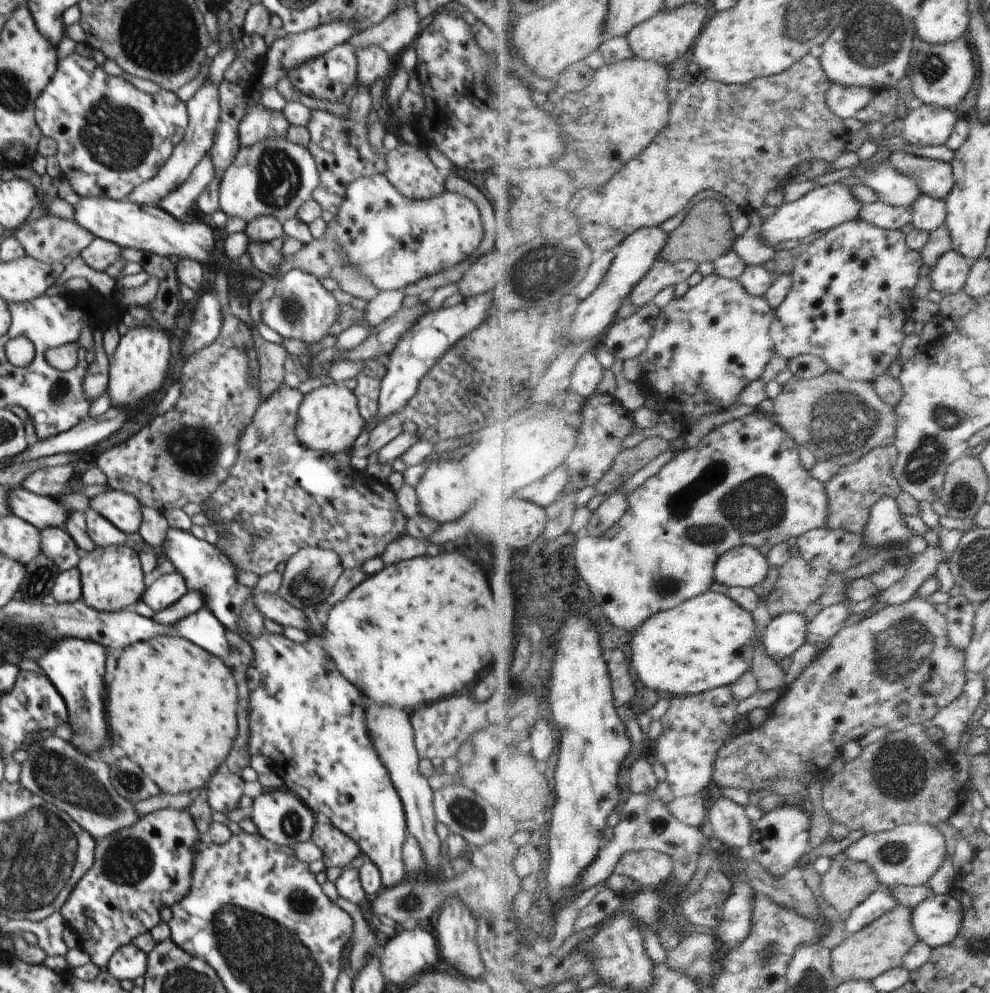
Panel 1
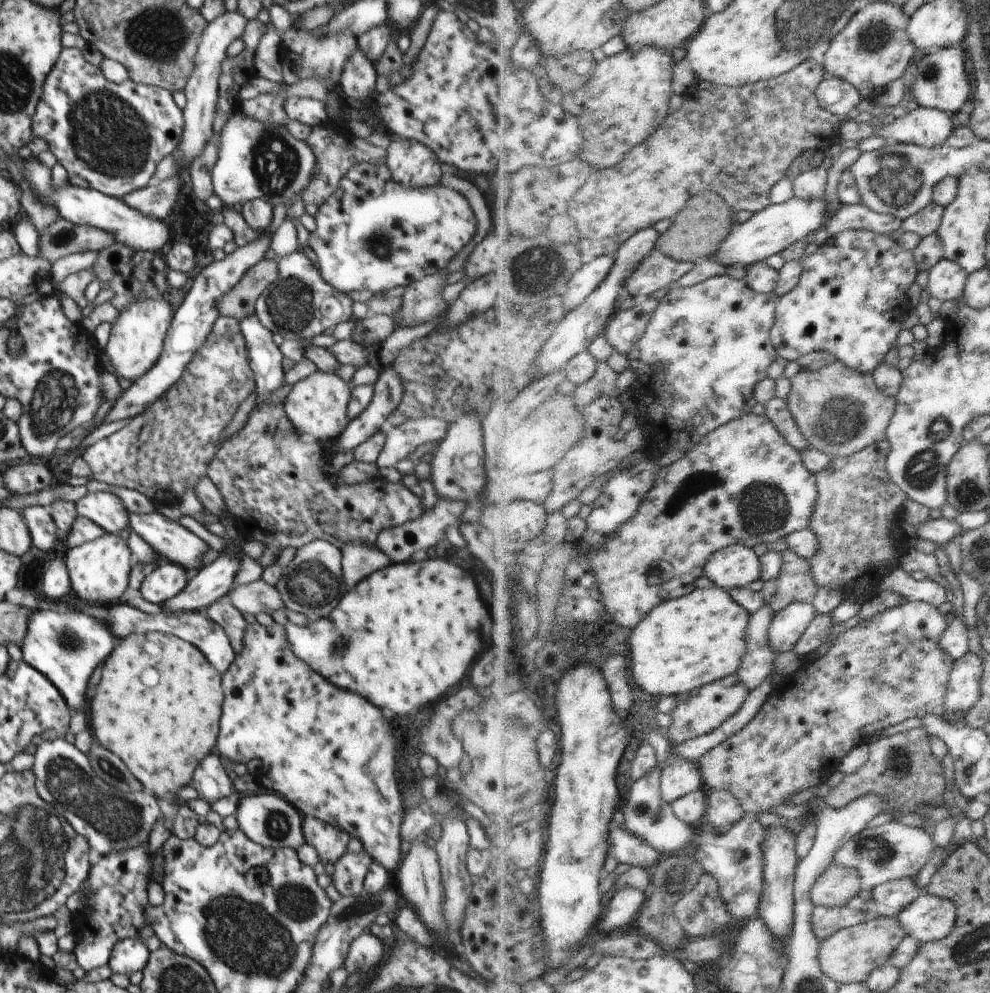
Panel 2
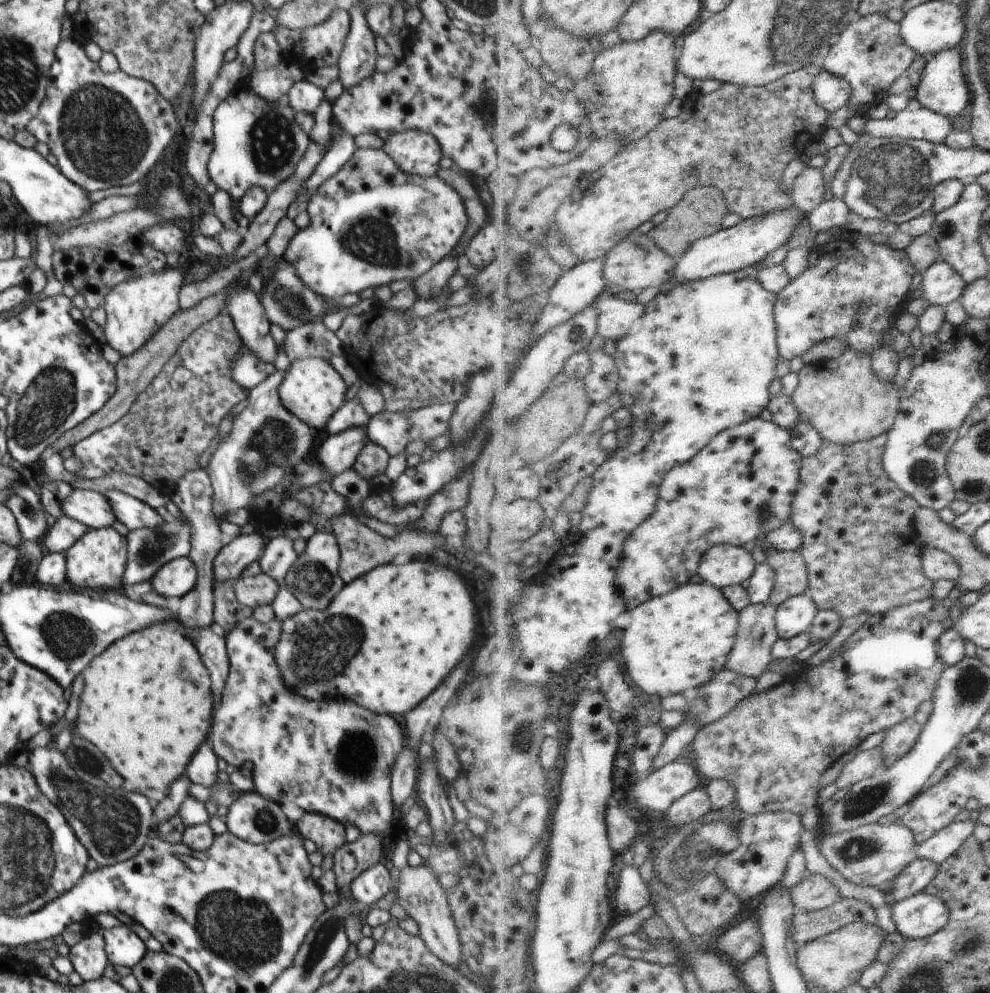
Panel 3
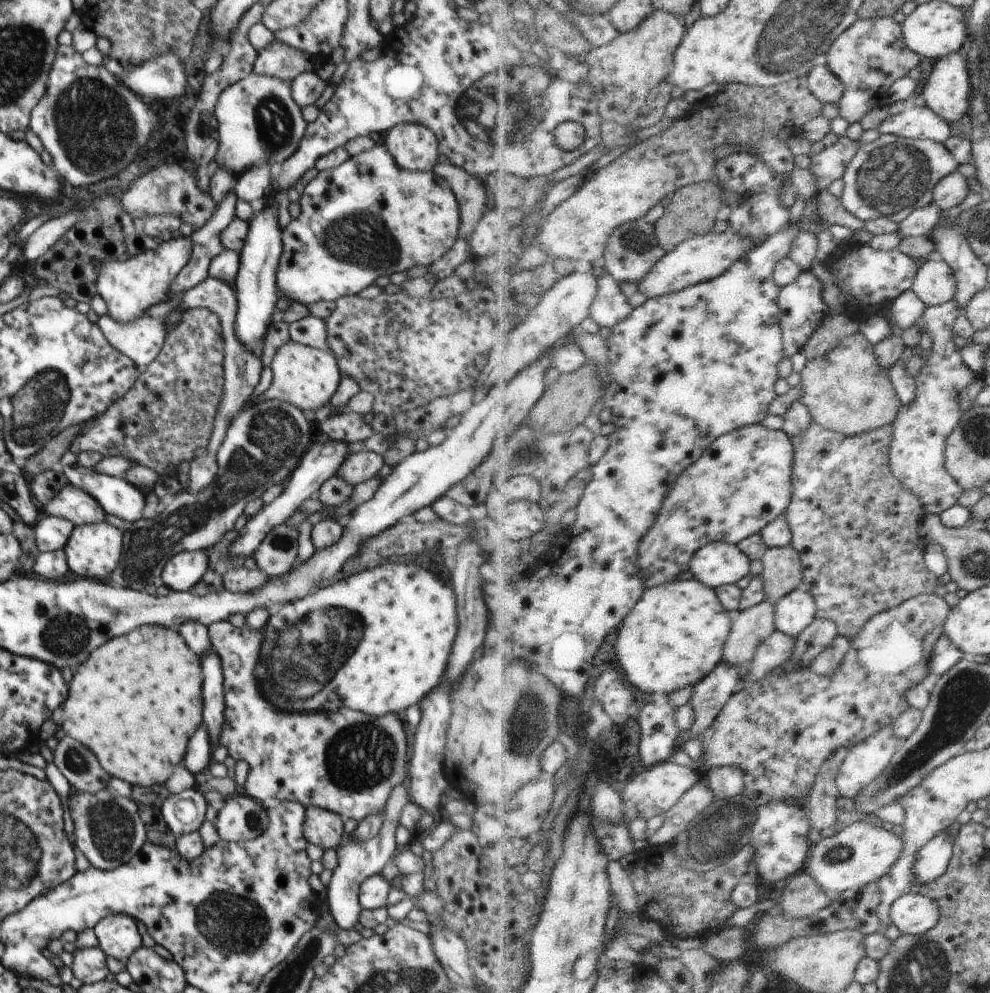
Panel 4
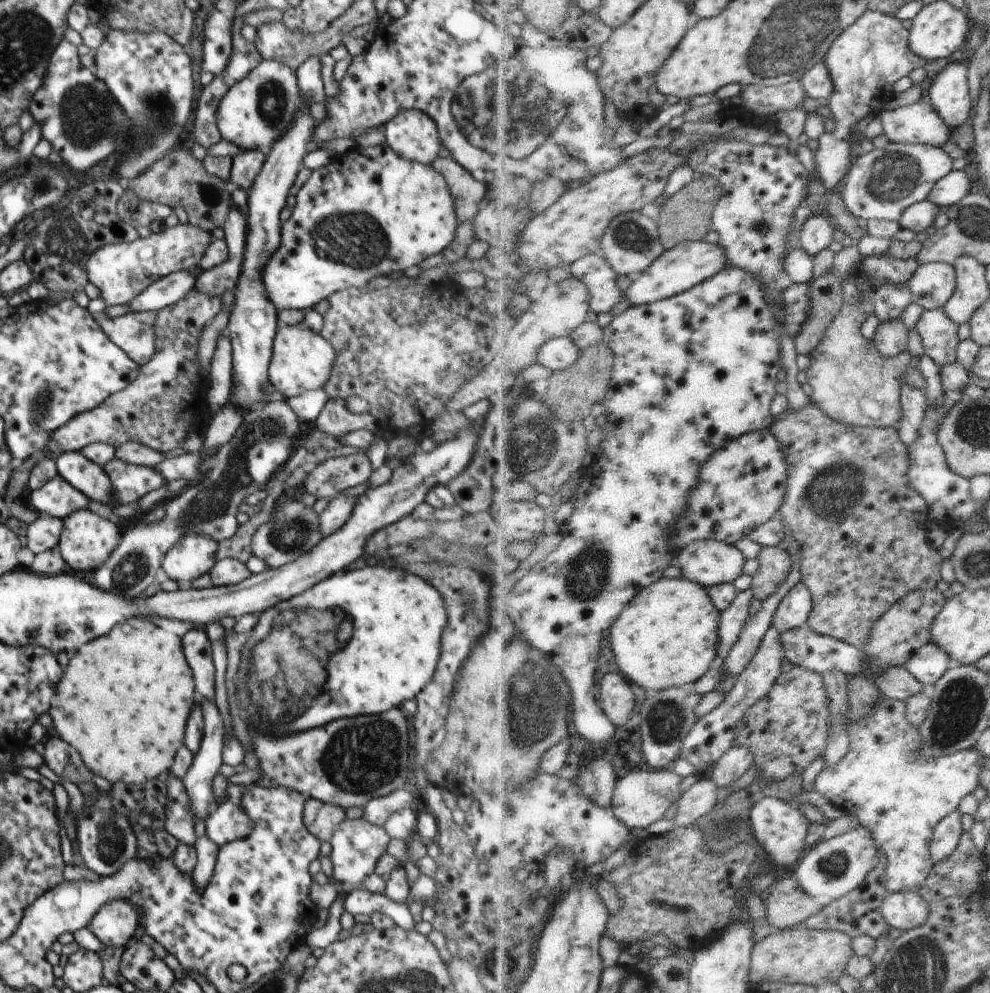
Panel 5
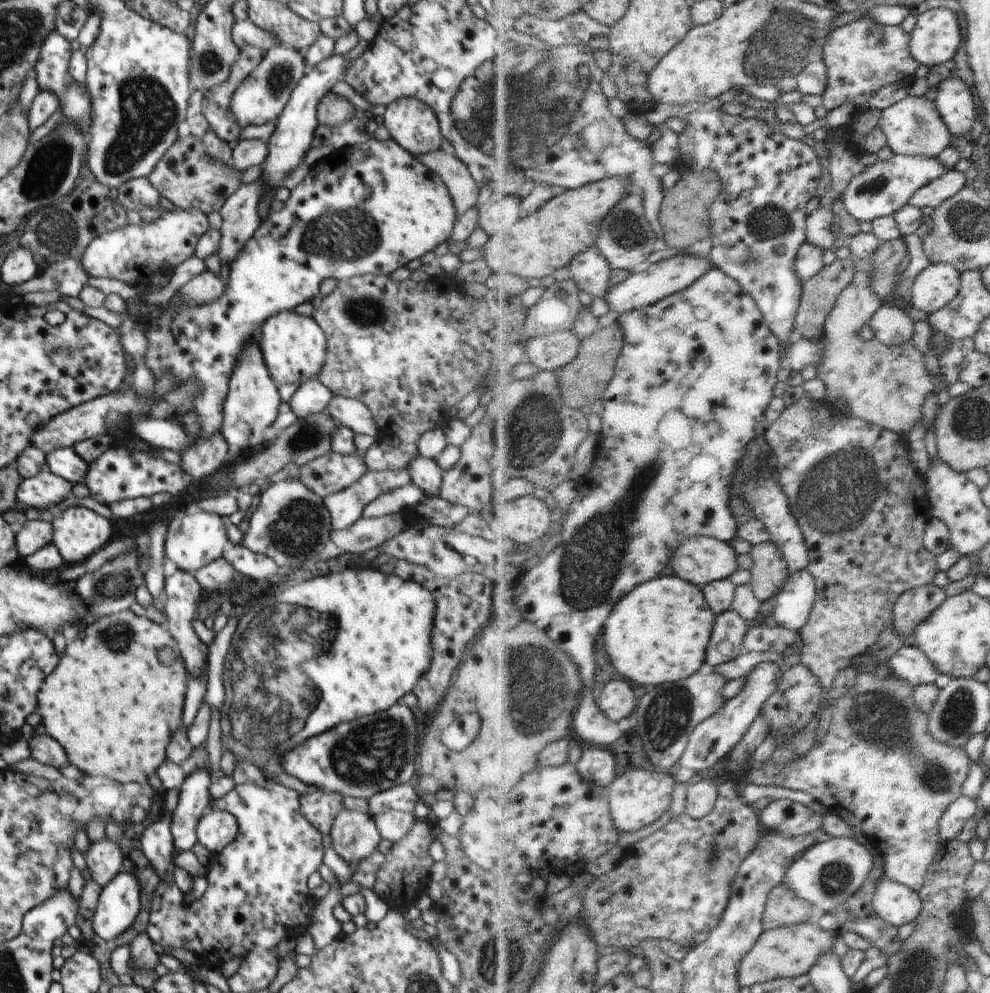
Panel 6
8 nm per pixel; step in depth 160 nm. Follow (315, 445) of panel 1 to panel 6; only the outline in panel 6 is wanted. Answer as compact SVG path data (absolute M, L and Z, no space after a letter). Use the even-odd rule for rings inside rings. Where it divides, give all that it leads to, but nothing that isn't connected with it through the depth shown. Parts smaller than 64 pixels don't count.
M280 310L264 320L257 337L264 364L278 388L294 382L305 383L315 378L324 366L326 335L313 317L301 316L292 310Z

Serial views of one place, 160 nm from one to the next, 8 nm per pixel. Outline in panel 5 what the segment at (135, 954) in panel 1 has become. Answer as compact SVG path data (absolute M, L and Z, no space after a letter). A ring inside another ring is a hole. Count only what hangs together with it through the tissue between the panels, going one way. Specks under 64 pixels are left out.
M113 900L98 910L87 928L102 945L125 948L138 926L136 908L128 901Z

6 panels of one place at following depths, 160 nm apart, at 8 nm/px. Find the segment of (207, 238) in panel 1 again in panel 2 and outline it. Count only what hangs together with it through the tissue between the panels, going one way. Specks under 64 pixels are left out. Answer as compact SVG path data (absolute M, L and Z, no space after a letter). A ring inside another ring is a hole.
M25 152L26 174L32 190L43 203L57 208L58 218L62 217L75 225L90 225L112 235L116 243L133 248L135 251L150 251L162 254L173 240L170 238L170 226L165 221L141 213L120 199L105 195L96 189L85 189L70 185L66 188L52 188L51 170L42 163L36 164Z

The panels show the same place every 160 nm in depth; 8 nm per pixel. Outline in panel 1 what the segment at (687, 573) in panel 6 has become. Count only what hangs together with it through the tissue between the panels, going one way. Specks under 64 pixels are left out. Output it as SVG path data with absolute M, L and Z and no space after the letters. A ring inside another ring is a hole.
M744 545L736 547L722 556L717 564L715 577L717 582L729 587L756 588L758 584L766 582L766 578L770 574L770 566L769 555L764 556L758 547Z

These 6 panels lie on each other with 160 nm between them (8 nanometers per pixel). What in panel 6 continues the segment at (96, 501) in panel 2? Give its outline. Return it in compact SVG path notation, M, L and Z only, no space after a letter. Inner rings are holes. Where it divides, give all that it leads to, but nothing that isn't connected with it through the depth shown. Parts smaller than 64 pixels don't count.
M40 471L32 478L23 479L16 492L19 507L46 508L55 511L60 502L71 494L73 484L52 471Z

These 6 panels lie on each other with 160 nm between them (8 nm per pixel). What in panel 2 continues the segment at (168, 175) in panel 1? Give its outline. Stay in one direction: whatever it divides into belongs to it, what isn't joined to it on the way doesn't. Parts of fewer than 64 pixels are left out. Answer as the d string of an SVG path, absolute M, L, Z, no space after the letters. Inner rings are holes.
M230 11L220 15L211 23L207 23L204 29L195 56L195 67L192 76L183 88L183 92L187 98L186 106L183 108L185 125L180 144L173 152L178 168L190 166L197 157L202 154L204 147L208 144L210 138L212 138L213 122L219 97L221 66L223 61L228 59L226 48L228 48L236 38L242 36L247 22L247 18L244 18L238 11Z

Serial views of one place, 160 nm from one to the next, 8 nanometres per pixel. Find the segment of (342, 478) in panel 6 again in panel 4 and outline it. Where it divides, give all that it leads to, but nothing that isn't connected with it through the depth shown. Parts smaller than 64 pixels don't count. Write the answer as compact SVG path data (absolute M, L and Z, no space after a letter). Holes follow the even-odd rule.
M350 452L336 475L355 487L378 474L384 464L383 455L376 452Z

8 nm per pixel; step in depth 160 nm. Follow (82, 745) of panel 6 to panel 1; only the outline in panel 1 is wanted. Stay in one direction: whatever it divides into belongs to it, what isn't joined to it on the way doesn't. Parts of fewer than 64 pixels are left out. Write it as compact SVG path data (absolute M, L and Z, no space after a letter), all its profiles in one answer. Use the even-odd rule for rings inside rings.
M164 635L152 637L150 640L138 641L129 647L122 649L120 656L117 657L116 670L112 676L106 679L106 712L108 714L108 726L110 726L110 738L116 746L122 746L126 750L126 756L136 762L146 776L150 776L162 793L177 795L178 793L189 793L192 790L198 790L208 784L211 776L216 773L218 766L226 760L234 738L238 734L238 685L233 677L233 672L226 663L217 656L210 654L196 643L191 643L188 639Z

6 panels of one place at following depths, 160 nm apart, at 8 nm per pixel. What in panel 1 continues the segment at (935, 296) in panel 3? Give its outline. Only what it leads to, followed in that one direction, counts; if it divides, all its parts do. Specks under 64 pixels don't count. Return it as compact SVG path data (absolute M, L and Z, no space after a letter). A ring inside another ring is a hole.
M951 248L940 257L940 264L932 270L933 288L943 297L956 294L966 286L974 261Z

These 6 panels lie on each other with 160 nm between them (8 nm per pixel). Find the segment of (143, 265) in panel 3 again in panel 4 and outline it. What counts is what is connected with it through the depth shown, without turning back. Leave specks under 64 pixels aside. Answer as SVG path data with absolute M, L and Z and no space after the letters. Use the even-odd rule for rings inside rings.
M106 196L96 200L84 210L84 218L68 231L54 246L51 246L38 260L34 261L34 272L39 280L46 280L49 285L60 288L60 292L70 294L77 302L90 303L97 294L97 270L94 261L116 261L130 258L157 249L158 242L152 237L139 232L135 228L134 220L130 220L127 212L116 204L114 196ZM76 232L86 232L86 240L76 236Z

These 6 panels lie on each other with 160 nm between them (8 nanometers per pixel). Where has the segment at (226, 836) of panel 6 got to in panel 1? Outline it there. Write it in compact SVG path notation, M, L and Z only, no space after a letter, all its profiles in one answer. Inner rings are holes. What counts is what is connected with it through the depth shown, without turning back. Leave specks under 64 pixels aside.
M288 788L264 790L251 806L251 818L260 835L281 847L296 846L299 842L312 840L313 828L320 820L302 800Z

